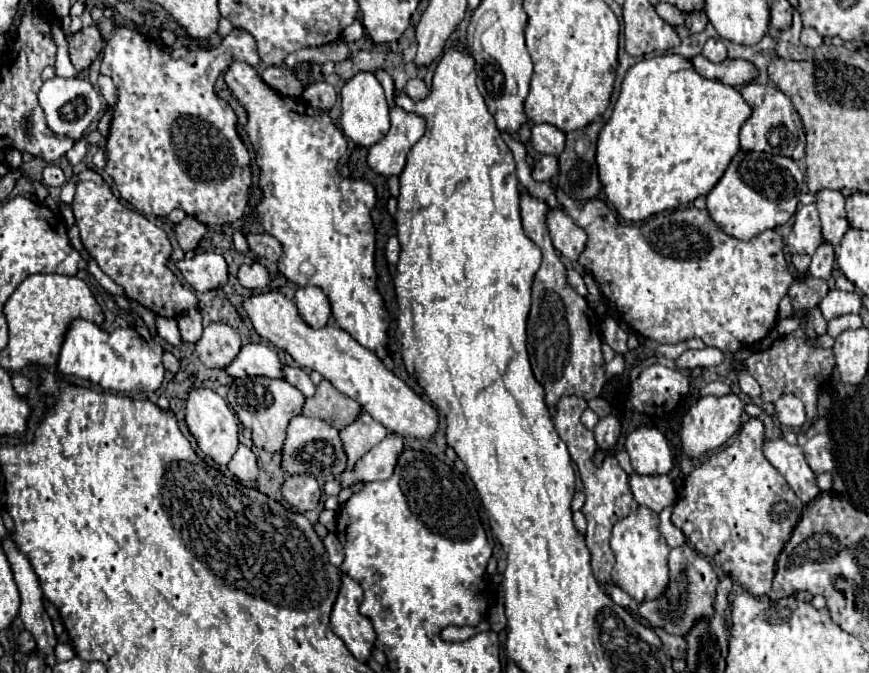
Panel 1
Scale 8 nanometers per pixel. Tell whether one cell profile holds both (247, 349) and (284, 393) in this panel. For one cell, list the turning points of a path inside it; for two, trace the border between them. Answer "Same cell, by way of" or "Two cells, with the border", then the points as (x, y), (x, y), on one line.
Two cells, with the border (235, 379), (243, 378), (246, 376), (267, 376), (268, 378), (283, 379)

